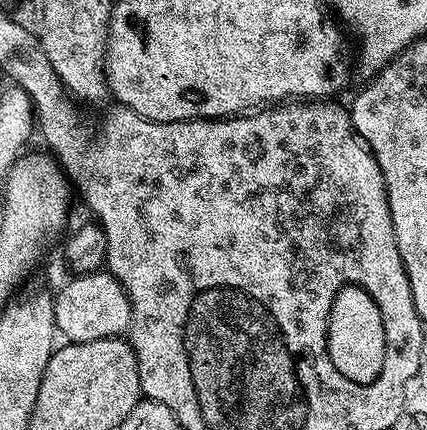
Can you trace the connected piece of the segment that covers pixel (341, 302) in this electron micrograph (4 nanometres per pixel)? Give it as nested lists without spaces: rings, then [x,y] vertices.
[[[356,284],[342,288],[329,310],[327,353],[337,374],[345,374],[349,382],[373,382],[381,374],[381,366],[385,366],[385,326],[381,322],[381,310],[370,294]]]

